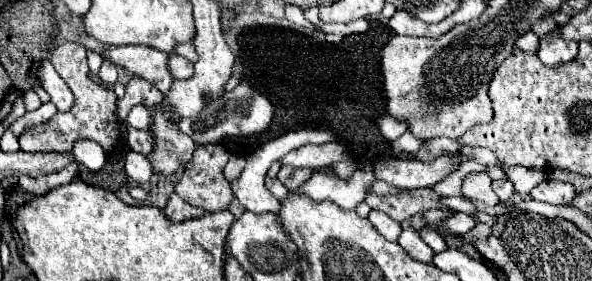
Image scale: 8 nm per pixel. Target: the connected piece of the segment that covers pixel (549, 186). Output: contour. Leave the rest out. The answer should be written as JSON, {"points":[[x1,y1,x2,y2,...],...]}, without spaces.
{"points":[[545,180,531,190,531,198,549,204,569,204,575,198,575,188,567,182]]}

